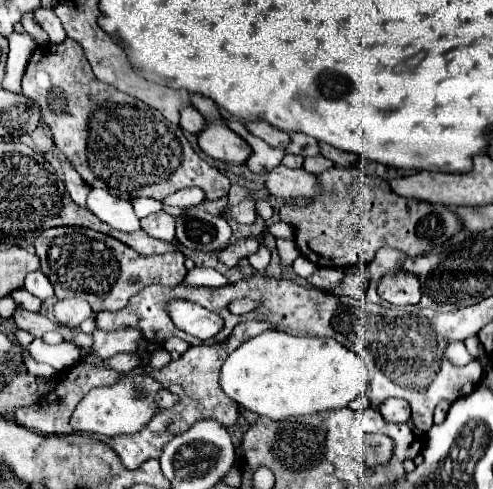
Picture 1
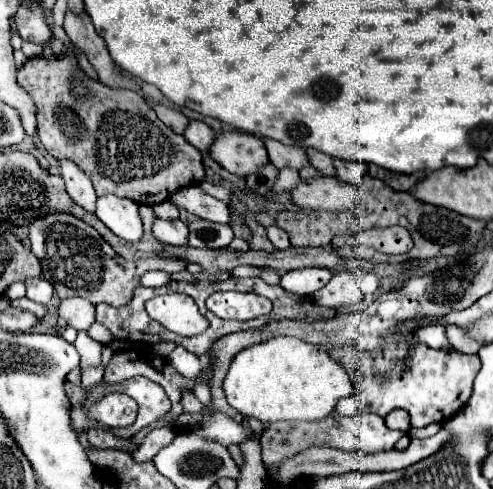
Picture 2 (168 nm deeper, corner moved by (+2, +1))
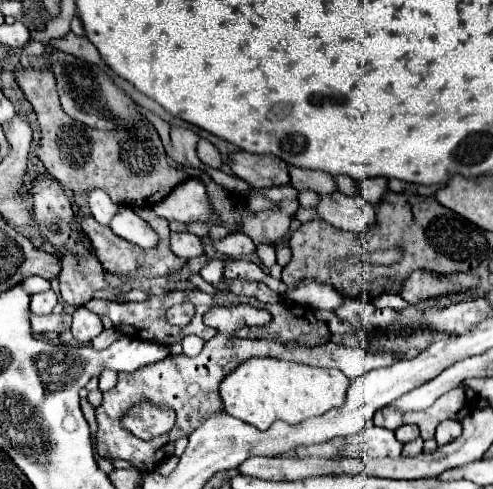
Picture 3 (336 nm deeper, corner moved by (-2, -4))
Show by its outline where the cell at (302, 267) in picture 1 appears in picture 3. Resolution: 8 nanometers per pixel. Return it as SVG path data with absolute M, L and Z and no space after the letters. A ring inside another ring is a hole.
M316 280L298 282L296 286L290 286L286 290L286 296L298 304L306 304L310 308L320 310L336 310L342 304L342 294L334 286Z

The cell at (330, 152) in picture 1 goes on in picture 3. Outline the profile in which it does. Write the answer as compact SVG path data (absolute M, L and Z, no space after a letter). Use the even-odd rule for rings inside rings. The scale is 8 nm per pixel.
M382 176L369 178L368 180L360 180L356 184L358 184L358 192L362 194L362 198L366 202L370 202L372 206L378 206L382 194L388 190L388 180L382 178Z

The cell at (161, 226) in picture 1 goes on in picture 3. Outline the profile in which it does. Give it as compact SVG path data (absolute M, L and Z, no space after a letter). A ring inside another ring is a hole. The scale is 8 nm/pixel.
M170 232L170 248L180 258L196 258L204 254L200 238L192 232Z

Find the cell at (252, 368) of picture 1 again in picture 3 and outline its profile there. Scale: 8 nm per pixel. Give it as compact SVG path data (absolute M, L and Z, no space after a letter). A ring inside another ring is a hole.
M250 358L224 378L220 396L228 414L258 430L268 430L276 420L298 424L338 408L346 398L348 386L350 380L336 368L316 368L280 358Z

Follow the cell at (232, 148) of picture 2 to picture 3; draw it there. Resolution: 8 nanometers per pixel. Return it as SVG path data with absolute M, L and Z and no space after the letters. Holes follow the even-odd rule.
M236 150L228 158L228 166L234 176L254 188L268 188L290 182L286 164L272 154L248 154L244 150Z

